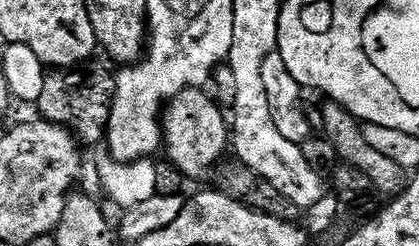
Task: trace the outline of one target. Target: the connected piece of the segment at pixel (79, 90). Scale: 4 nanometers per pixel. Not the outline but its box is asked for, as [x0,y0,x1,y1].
[37,67,115,146]

